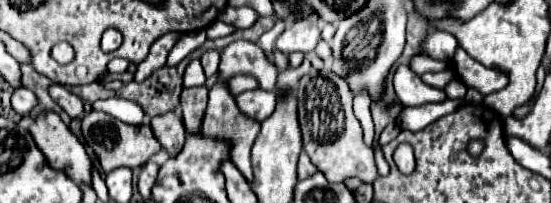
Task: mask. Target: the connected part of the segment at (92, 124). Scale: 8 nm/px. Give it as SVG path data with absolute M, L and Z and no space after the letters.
M92 110L92 112L88 112L82 118L82 134L86 138L86 144L98 156L100 166L102 166L102 170L106 174L112 172L114 168L120 168L120 166L140 168L140 166L144 166L150 160L150 156L154 156L160 150L158 138L154 136L150 124L130 126L130 124L124 124L120 120L114 120L106 112L98 112L98 110Z

